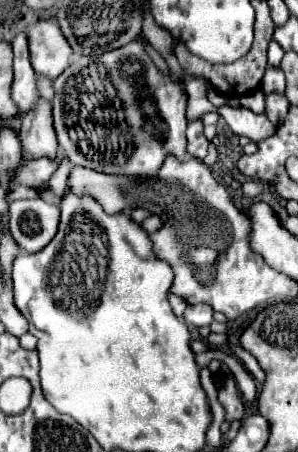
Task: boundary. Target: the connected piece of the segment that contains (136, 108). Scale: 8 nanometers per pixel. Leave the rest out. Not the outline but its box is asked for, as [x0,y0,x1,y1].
[54,41,188,177]

